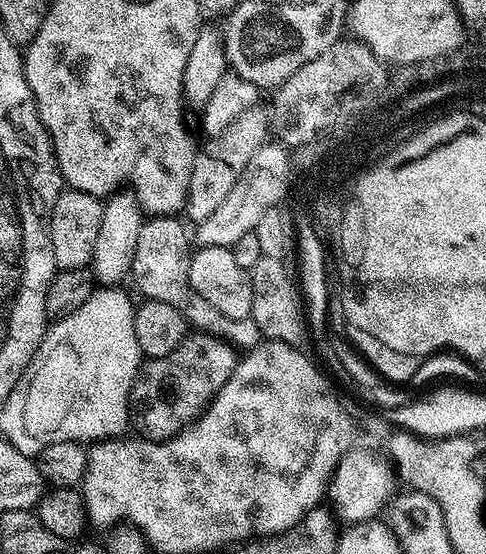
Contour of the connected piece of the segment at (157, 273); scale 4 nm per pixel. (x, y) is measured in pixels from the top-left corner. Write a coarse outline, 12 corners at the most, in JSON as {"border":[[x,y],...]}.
{"border":[[174,216],[142,222],[130,272],[146,300],[239,349],[263,338],[193,289],[191,239]]}

